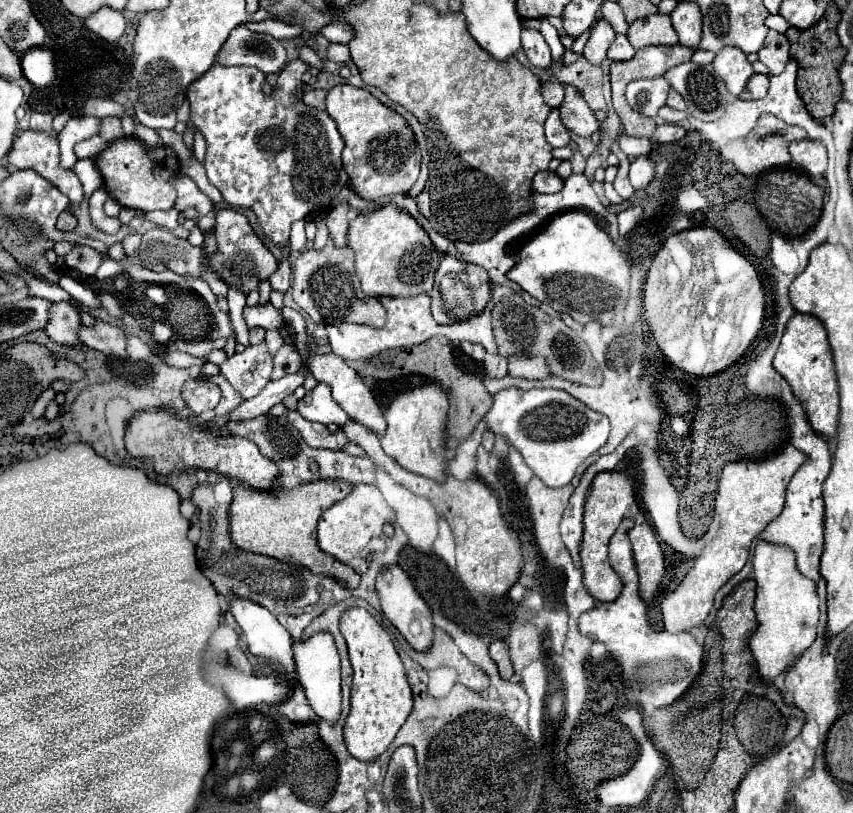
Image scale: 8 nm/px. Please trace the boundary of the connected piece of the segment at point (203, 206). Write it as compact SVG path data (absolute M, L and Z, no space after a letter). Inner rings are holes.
M177 174L177 178L171 180L171 186L177 192L177 200L175 200L175 208L179 212L193 208L199 214L209 214L213 210L213 202L197 188L197 184L185 176L185 174Z

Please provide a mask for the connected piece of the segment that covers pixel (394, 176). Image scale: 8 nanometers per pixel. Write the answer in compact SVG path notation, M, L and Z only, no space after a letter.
M339 84L329 90L327 112L335 120L345 142L343 168L349 174L351 188L365 200L377 200L389 194L407 194L419 176L421 164L421 152L407 120L381 104L371 92L351 84Z

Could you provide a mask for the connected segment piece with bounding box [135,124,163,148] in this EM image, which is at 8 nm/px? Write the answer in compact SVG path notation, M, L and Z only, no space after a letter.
M142 124L135 127L135 134L140 136L140 138L152 148L160 148L163 146L162 140L157 132L151 128L143 126Z

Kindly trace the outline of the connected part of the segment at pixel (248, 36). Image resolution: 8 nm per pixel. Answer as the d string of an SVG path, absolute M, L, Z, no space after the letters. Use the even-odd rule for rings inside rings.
M245 24L231 30L217 54L221 66L255 66L265 74L279 72L285 58L285 48L273 36L251 32Z

